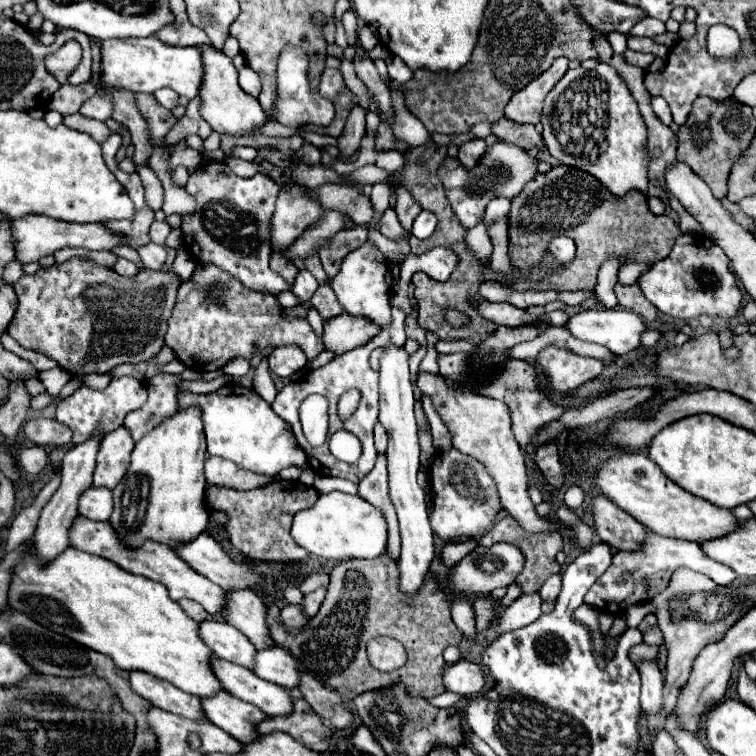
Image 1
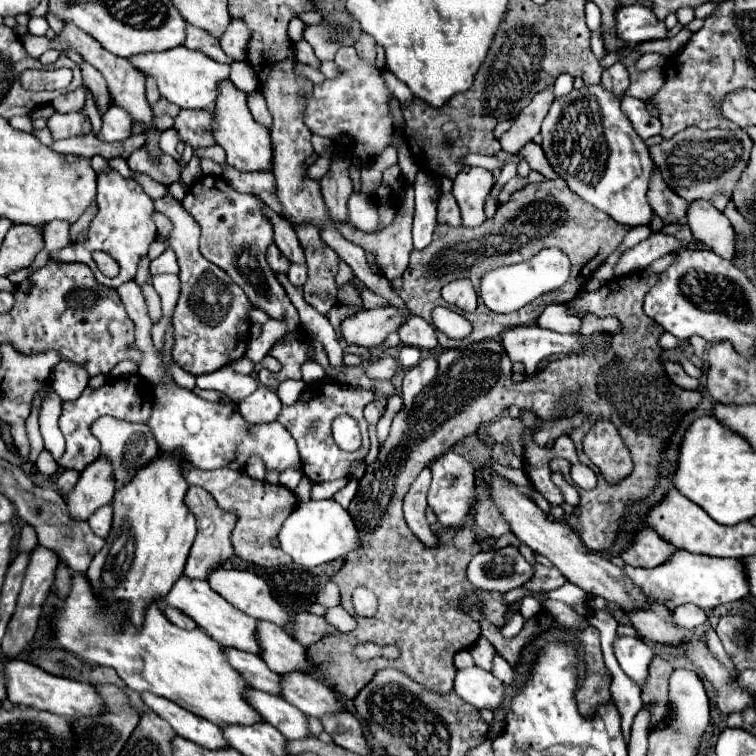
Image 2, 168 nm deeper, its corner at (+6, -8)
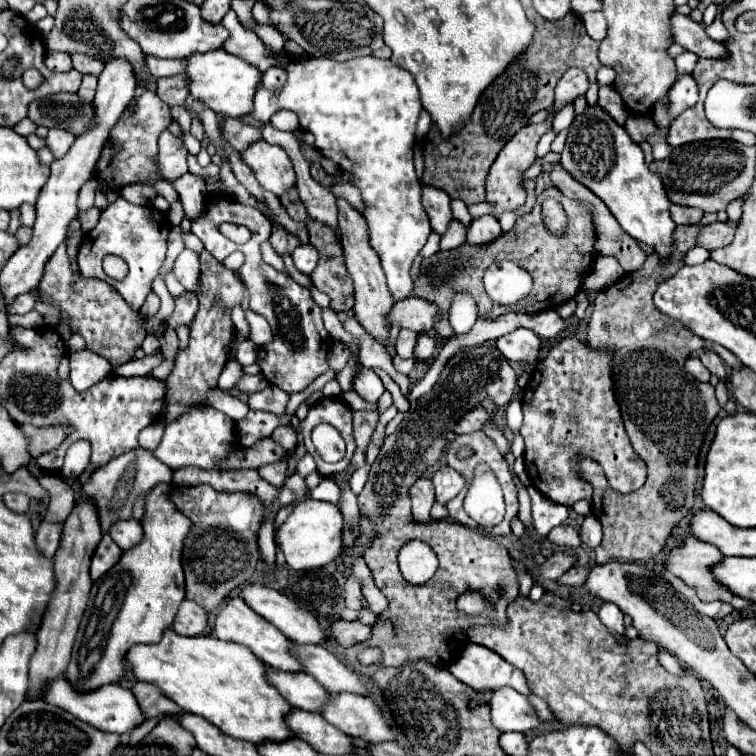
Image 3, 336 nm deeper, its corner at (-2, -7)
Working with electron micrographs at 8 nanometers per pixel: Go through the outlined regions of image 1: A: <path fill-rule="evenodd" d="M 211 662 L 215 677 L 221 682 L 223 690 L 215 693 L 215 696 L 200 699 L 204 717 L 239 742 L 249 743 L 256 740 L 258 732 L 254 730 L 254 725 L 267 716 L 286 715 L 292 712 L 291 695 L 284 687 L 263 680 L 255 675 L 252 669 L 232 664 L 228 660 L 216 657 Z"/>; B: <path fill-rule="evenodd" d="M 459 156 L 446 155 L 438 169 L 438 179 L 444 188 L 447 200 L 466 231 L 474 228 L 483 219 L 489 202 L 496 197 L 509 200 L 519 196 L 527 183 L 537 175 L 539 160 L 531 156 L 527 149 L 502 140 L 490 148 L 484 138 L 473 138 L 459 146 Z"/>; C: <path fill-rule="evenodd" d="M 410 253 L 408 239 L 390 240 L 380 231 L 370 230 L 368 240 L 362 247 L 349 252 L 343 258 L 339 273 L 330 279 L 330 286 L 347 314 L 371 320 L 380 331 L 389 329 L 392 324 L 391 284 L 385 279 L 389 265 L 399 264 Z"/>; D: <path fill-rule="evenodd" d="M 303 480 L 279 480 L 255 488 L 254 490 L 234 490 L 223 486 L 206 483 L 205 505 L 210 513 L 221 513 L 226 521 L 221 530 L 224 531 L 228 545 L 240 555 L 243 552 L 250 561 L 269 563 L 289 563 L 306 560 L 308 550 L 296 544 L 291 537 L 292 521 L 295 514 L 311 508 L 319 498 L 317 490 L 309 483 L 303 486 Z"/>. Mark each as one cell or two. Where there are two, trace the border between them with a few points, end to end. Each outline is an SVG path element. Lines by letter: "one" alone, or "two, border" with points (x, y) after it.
A: two, border (223, 690), (256, 705), (267, 715)
B: two, border (487, 147), (472, 167), (467, 167), (461, 163), (458, 157)
C: two, border (368, 239), (379, 249), (389, 264)
D: one

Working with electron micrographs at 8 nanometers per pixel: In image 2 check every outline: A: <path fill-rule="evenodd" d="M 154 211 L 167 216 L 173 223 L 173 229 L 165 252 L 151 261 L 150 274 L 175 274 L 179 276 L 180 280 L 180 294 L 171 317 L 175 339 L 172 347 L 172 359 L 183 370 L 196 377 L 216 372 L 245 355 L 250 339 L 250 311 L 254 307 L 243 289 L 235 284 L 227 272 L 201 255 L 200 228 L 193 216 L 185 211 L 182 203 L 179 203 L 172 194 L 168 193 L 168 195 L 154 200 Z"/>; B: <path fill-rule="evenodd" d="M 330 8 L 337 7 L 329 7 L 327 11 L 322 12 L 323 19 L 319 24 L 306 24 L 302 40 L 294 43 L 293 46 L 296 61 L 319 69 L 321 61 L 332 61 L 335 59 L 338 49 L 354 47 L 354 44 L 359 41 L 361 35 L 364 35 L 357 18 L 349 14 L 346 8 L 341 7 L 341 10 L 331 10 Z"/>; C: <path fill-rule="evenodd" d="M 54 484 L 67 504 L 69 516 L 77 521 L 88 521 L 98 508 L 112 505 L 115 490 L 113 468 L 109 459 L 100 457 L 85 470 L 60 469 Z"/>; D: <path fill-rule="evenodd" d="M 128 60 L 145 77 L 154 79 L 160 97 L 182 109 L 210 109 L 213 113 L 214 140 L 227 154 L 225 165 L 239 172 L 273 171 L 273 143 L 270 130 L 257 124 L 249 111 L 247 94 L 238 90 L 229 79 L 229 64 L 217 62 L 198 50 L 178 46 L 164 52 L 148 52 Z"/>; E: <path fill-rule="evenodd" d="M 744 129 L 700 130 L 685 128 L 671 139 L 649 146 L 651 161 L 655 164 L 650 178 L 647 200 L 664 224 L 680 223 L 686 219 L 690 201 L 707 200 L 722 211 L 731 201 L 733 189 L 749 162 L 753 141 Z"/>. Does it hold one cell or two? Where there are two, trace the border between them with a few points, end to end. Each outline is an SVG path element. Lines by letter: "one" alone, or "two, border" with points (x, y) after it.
A: two, border (167, 247), (176, 255), (178, 274)
B: two, border (302, 40), (304, 39), (310, 45), (314, 55), (320, 61)
C: two, border (80, 472), (75, 486), (64, 497)
D: two, border (229, 81), (224, 80), (217, 87), (217, 97), (212, 109)
E: two, border (655, 167), (658, 169), (664, 183), (681, 198), (689, 201)

